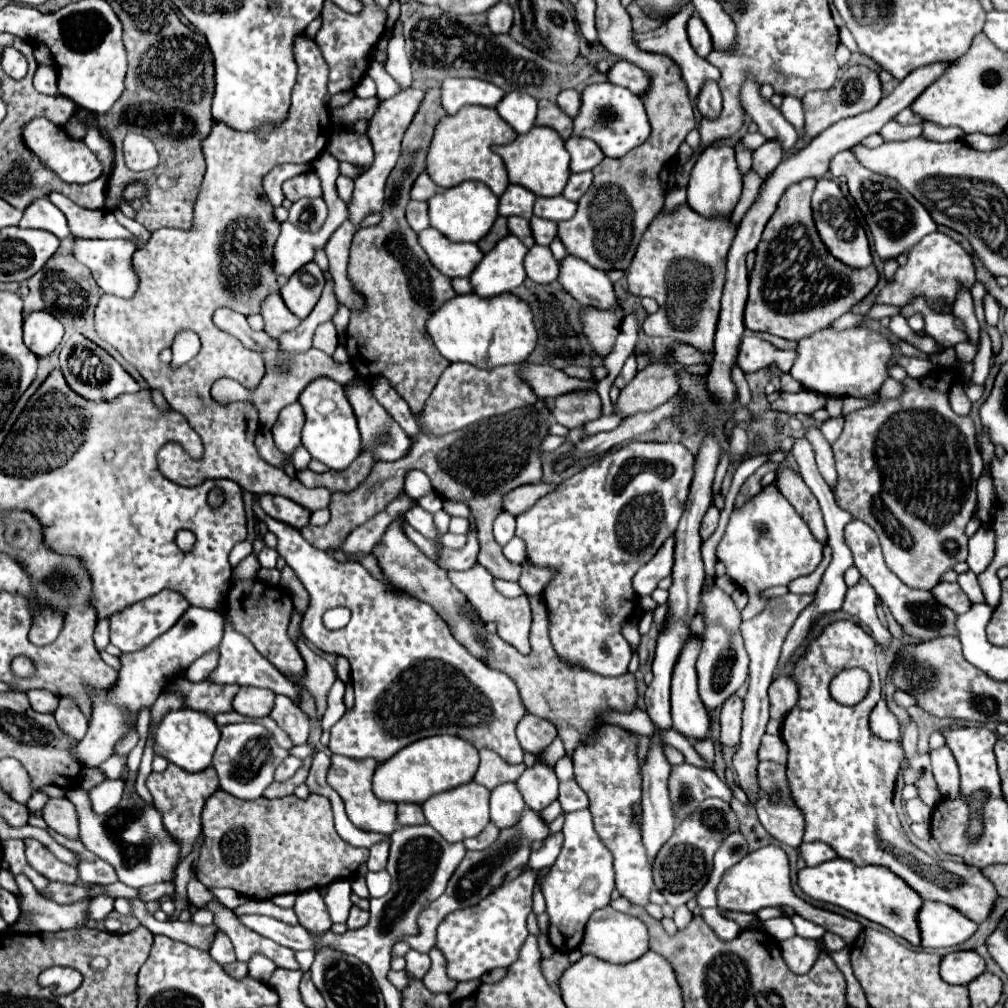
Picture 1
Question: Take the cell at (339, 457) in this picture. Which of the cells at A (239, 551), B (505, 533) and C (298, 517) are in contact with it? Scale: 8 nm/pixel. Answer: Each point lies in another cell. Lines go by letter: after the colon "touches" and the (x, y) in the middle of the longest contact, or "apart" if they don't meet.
A: apart
B: apart
C: apart

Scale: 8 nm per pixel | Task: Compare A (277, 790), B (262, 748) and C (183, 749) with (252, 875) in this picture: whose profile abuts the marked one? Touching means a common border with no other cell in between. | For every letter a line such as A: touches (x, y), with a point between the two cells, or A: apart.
A: touches (277, 797)
B: touches (238, 797)
C: apart

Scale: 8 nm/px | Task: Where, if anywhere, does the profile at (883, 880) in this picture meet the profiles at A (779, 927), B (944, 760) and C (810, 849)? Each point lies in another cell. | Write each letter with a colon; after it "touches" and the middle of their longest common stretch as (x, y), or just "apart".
A: apart
B: apart
C: touches (822, 862)

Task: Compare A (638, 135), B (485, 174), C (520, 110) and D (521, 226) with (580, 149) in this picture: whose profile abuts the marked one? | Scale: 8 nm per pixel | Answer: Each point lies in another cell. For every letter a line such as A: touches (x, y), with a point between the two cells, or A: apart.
A: touches (592, 141)
B: apart
C: apart
D: apart

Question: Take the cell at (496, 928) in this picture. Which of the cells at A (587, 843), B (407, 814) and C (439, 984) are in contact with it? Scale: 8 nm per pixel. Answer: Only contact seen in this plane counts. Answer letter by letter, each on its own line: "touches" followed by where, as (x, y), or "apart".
A: touches (560, 848)
B: apart
C: touches (445, 965)

